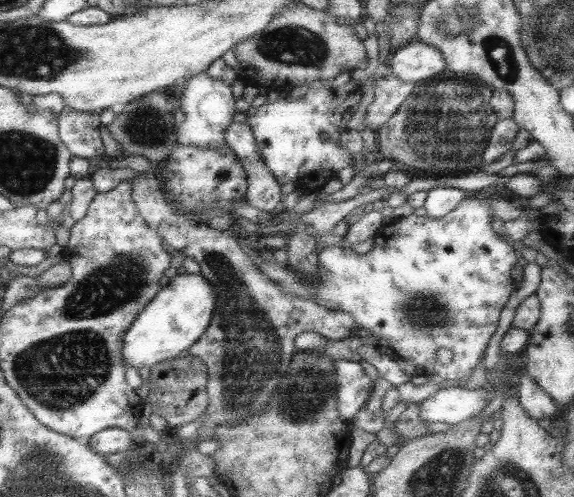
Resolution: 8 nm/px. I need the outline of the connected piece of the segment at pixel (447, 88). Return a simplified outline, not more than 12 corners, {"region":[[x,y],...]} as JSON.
{"region":[[471,74],[415,85],[375,131],[408,178],[477,171],[496,122]]}

